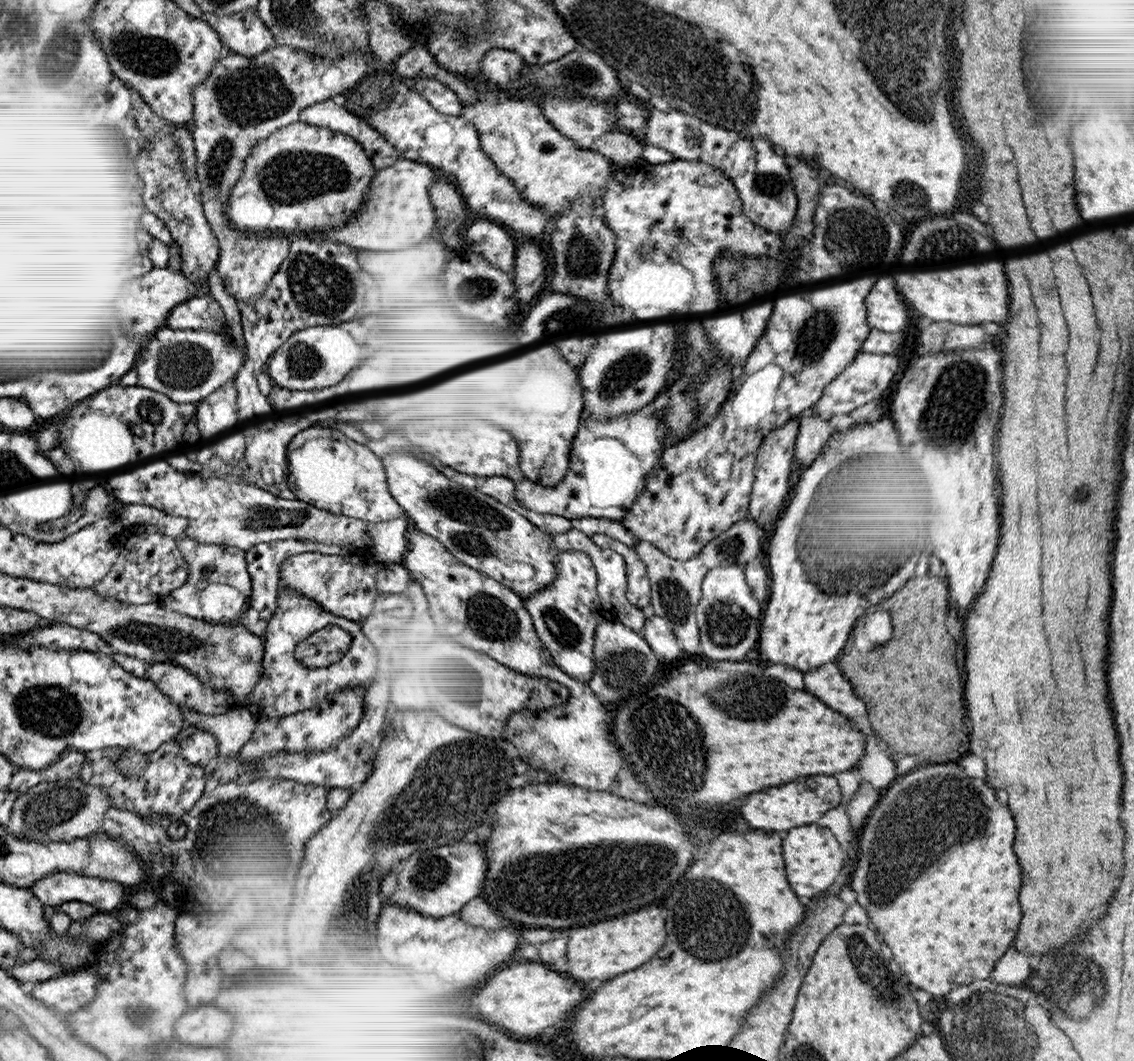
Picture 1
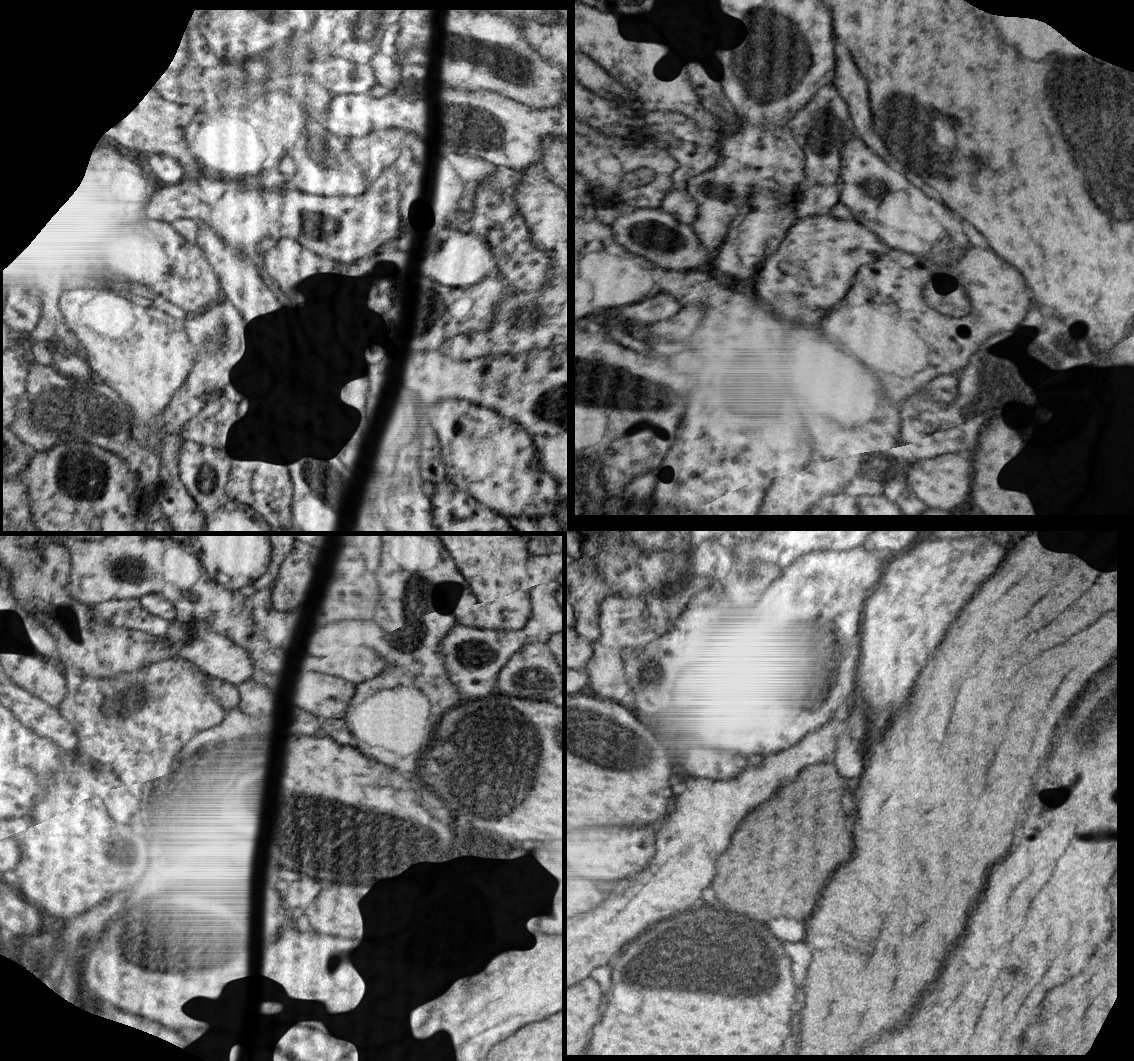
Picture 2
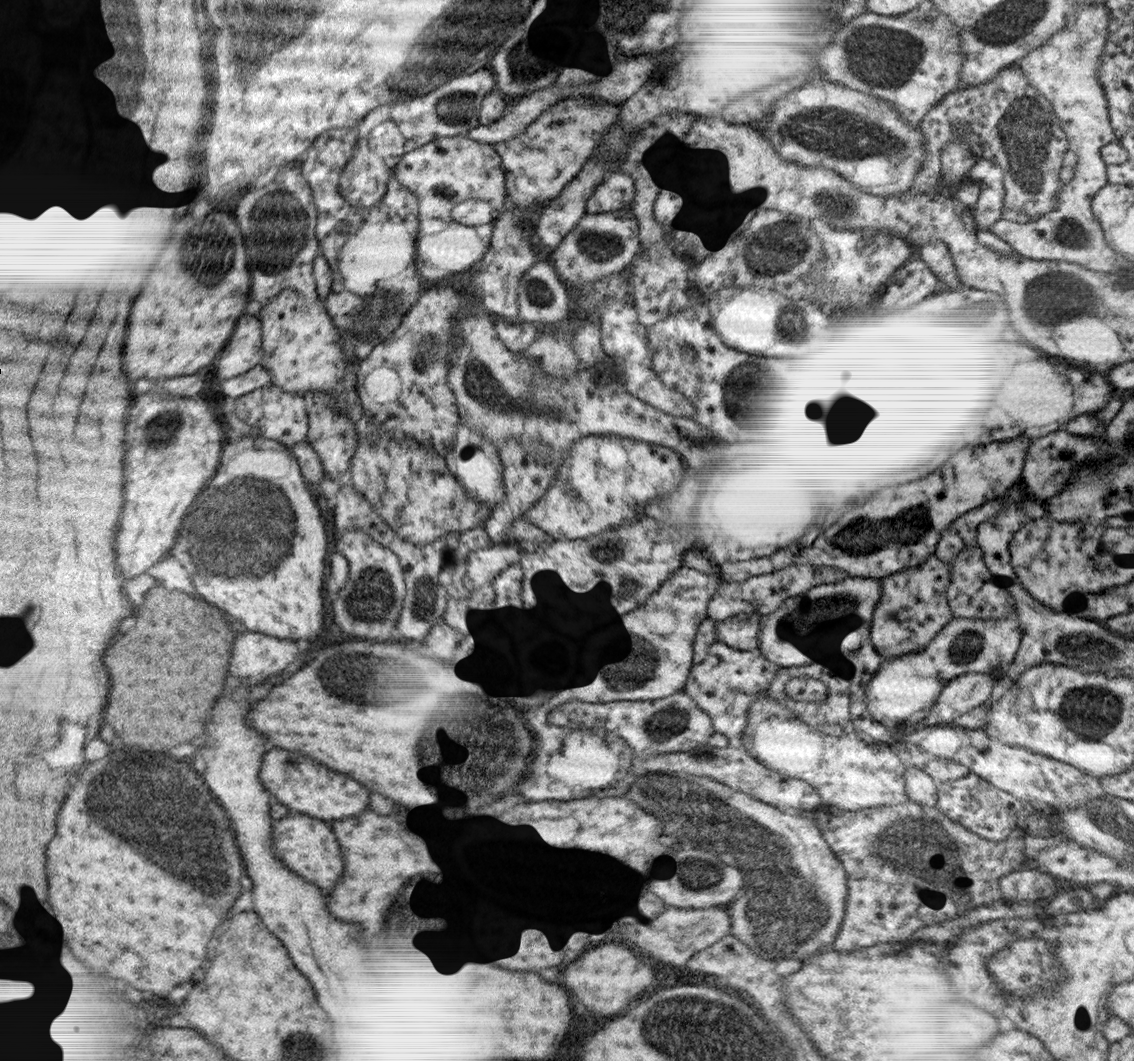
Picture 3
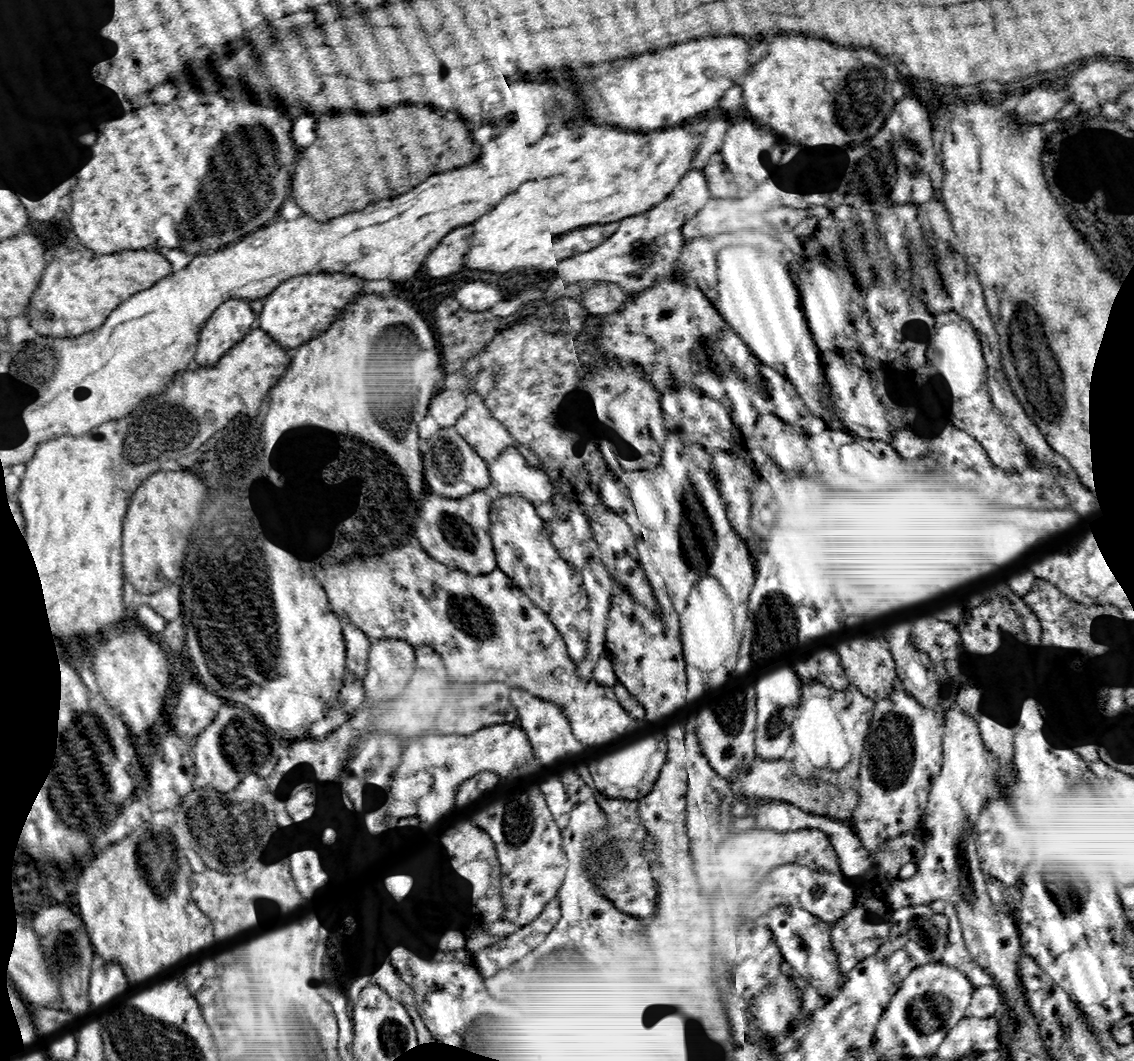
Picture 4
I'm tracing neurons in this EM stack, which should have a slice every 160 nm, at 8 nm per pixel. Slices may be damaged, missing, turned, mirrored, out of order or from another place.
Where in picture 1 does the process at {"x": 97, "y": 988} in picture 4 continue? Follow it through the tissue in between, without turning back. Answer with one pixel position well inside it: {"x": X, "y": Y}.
{"x": 208, "y": 1025}

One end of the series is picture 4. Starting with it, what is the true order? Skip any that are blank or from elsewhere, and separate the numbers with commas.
4, 2, 3, 1

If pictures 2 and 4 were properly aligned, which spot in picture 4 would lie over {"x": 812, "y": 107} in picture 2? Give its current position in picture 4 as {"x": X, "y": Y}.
{"x": 1037, "y": 518}

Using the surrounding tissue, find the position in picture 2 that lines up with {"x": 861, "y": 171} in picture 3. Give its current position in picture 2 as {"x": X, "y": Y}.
{"x": 465, "y": 85}

